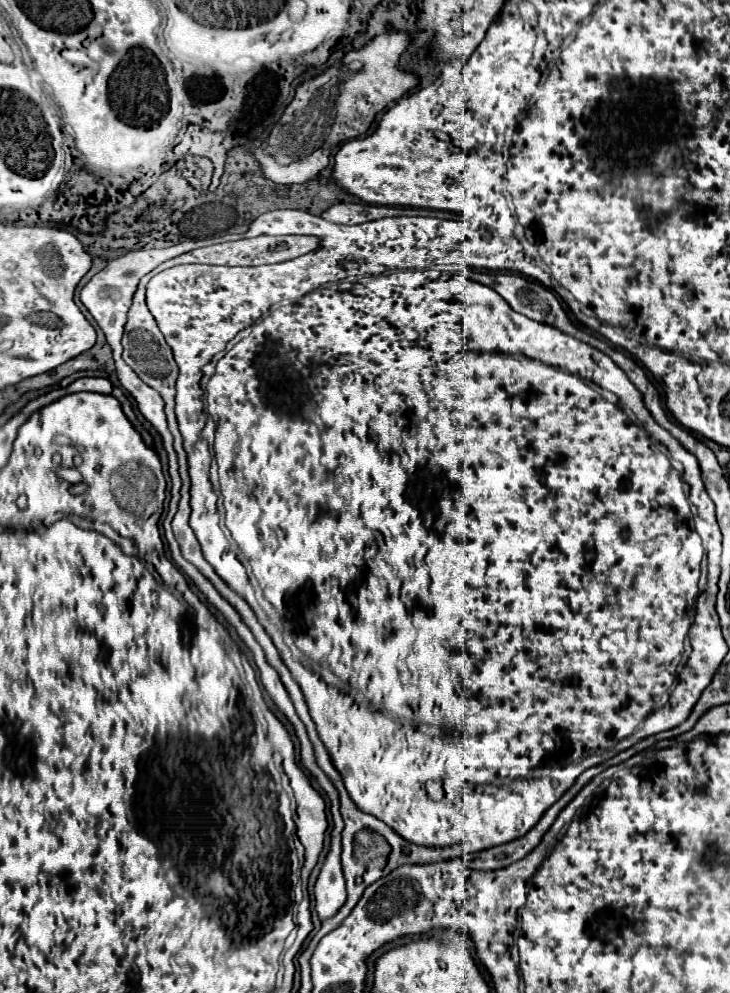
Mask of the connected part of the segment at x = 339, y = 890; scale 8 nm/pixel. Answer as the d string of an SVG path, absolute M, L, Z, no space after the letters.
M331 841L329 853L325 855L323 867L321 867L317 883L315 883L315 909L317 909L321 921L333 917L341 909L341 905L345 903L345 897L347 897L339 855L341 855L339 841Z

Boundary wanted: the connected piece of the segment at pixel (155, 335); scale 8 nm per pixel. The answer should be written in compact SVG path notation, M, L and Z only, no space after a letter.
M151 277L141 279L139 289L133 297L133 307L129 311L125 335L123 335L123 349L125 349L123 359L149 387L155 387L163 395L167 417L171 417L171 415L175 415L175 381L179 375L179 367L177 367L173 353L171 353L171 347L165 343L165 337L161 335L153 315L145 315L145 285L149 283L149 279Z

